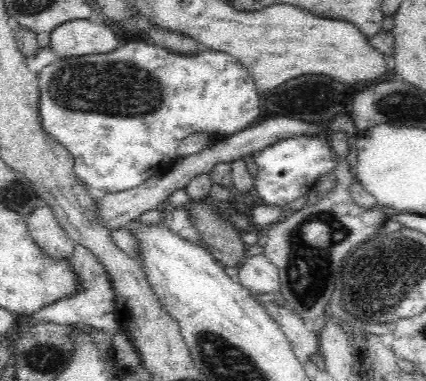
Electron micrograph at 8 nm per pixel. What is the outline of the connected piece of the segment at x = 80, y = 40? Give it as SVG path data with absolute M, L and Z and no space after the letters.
M74 20L58 26L51 33L50 49L57 58L106 54L118 46L115 33L104 24Z

